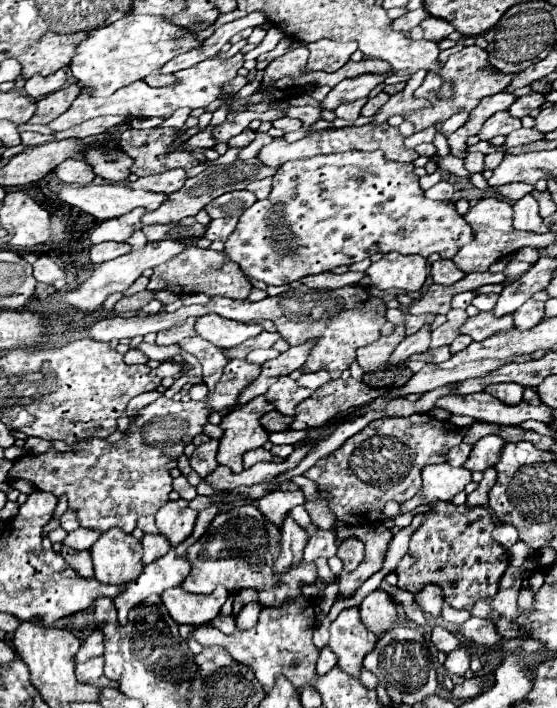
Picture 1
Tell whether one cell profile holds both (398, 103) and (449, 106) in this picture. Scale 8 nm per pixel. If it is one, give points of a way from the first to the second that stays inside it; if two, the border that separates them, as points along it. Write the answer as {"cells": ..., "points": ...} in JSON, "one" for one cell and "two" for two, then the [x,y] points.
{"cells":"two","points":[[402,115],[411,110],[428,107],[428,100],[415,98],[414,95],[415,90],[419,88],[427,77],[428,71]]}

